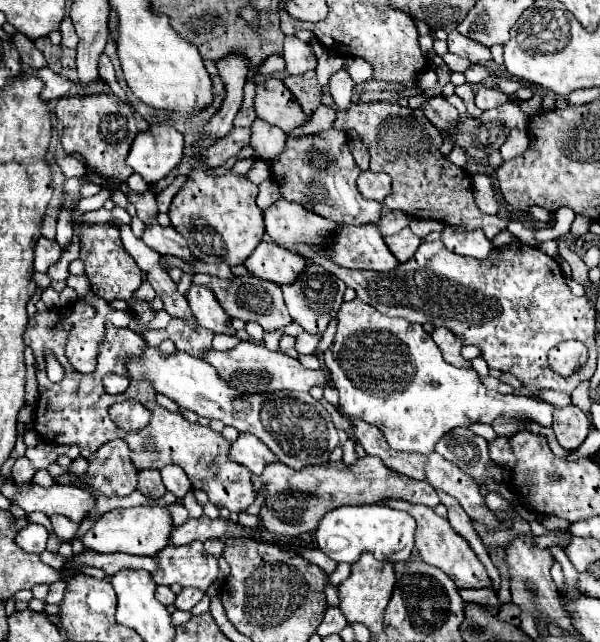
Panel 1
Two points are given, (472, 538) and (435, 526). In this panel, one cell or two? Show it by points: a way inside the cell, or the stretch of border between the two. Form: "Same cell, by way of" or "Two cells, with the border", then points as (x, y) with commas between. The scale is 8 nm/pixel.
Two cells, with the border (447, 518), (452, 528), (462, 538), (466, 539), (466, 542), (470, 544), (480, 562), (486, 567), (491, 585)

